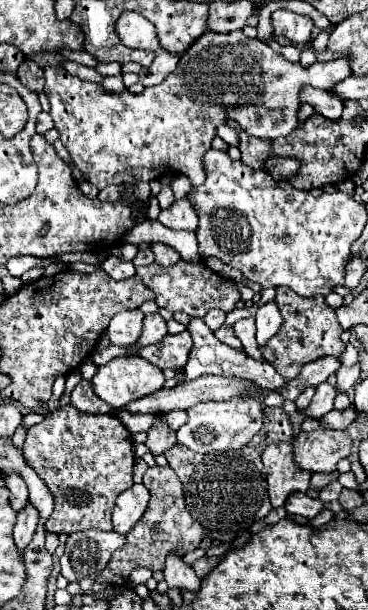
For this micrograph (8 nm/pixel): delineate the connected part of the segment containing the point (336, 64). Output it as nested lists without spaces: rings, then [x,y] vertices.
[[[206,31],[178,61],[178,67],[174,73],[170,73],[160,85],[156,87],[148,87],[144,89],[140,95],[134,95],[130,93],[128,89],[124,89],[120,95],[118,93],[108,93],[104,91],[98,83],[90,83],[90,81],[82,81],[74,75],[70,75],[68,71],[64,71],[62,67],[46,67],[46,85],[44,85],[44,93],[48,95],[48,101],[52,105],[50,109],[50,115],[54,119],[54,125],[56,129],[60,131],[60,141],[64,143],[64,147],[68,149],[72,161],[74,161],[74,167],[80,169],[80,173],[84,175],[86,181],[90,181],[94,187],[98,189],[104,189],[106,185],[132,185],[132,183],[140,183],[140,181],[154,181],[158,179],[160,175],[164,173],[182,173],[188,177],[188,181],[192,183],[192,187],[198,187],[204,183],[204,169],[202,169],[202,153],[206,153],[210,147],[212,147],[212,139],[216,137],[216,129],[218,125],[226,123],[226,121],[236,121],[238,127],[246,133],[250,133],[252,137],[260,137],[260,139],[276,139],[280,135],[290,135],[290,131],[296,129],[298,125],[298,107],[300,107],[300,89],[306,87],[306,85],[312,85],[312,87],[318,87],[318,89],[334,89],[340,81],[344,81],[346,77],[352,75],[352,69],[350,69],[350,61],[346,59],[338,59],[338,61],[330,61],[330,63],[314,63],[310,65],[308,69],[304,69],[300,63],[290,63],[286,61],[282,55],[274,53],[266,43],[258,41],[258,39],[248,39],[242,31],[238,33],[216,33],[216,31]]]

